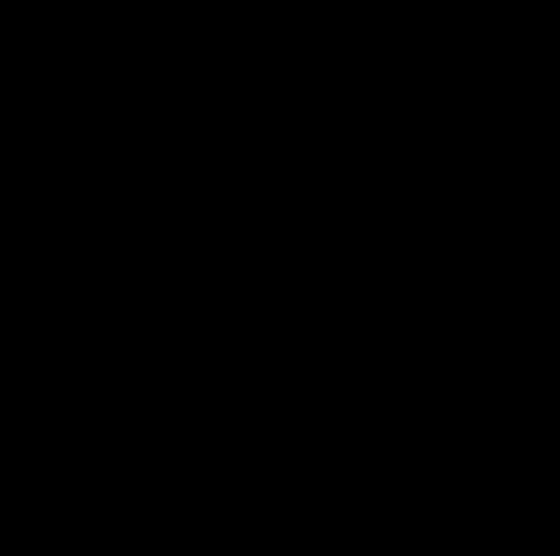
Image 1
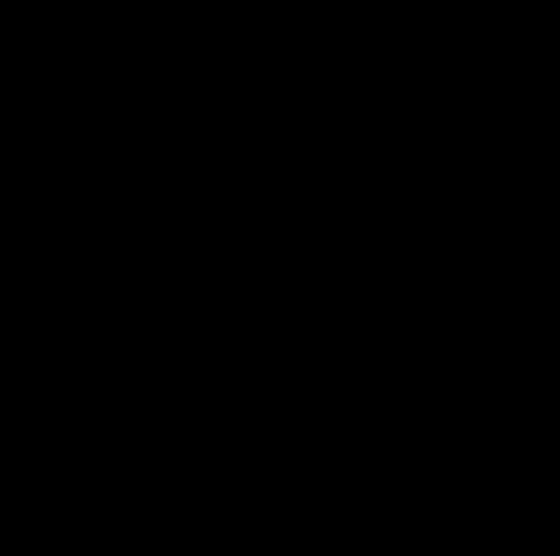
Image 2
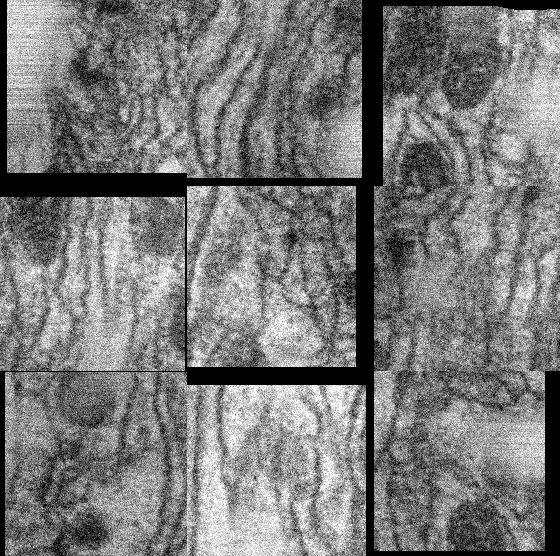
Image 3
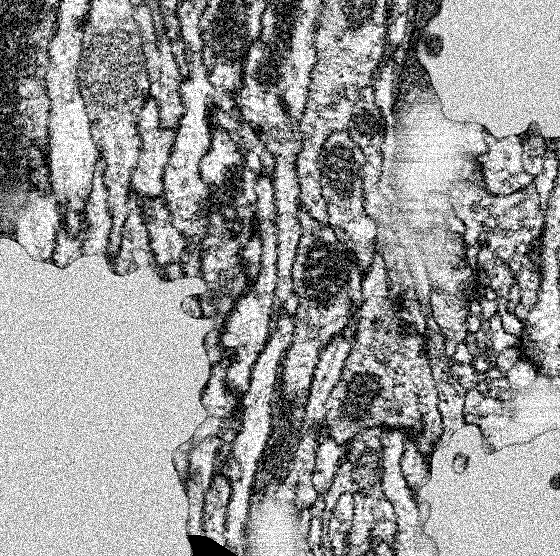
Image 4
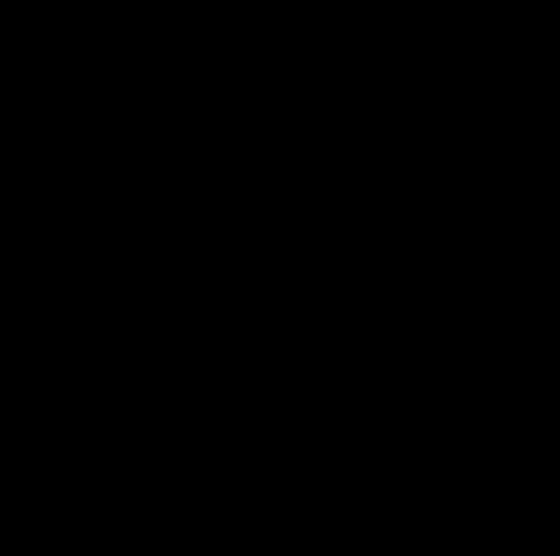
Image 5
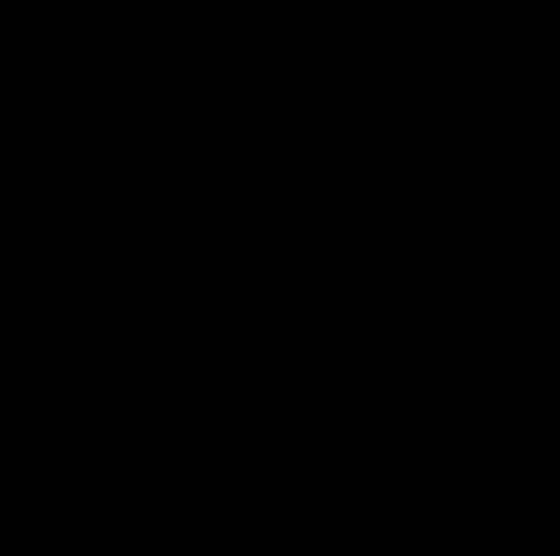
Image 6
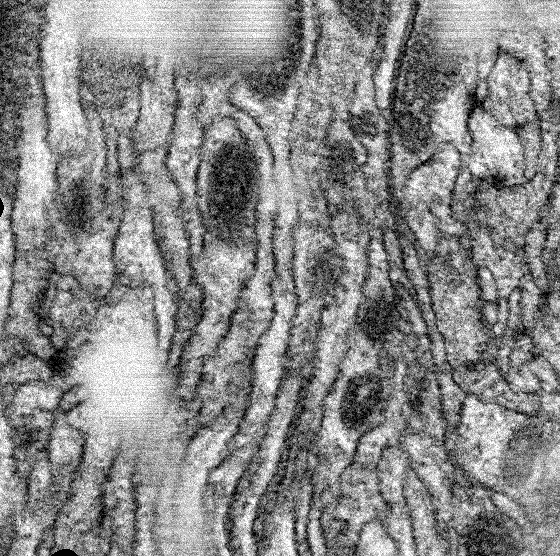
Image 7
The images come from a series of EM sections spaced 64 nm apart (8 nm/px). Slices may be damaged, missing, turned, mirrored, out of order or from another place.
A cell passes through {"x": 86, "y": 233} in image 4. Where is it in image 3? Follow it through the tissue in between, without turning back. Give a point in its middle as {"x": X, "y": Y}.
{"x": 88, "y": 398}

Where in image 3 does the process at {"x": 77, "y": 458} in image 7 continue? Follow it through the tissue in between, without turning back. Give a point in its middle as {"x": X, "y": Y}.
{"x": 438, "y": 237}

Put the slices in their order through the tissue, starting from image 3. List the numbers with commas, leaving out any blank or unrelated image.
3, 7, 4

